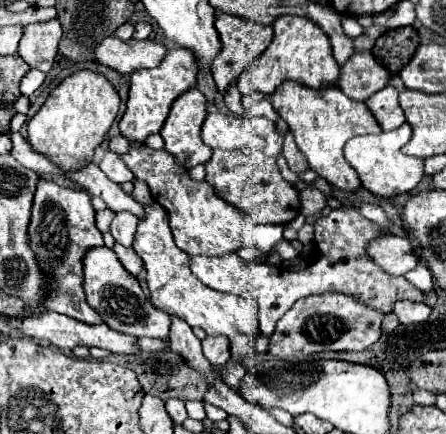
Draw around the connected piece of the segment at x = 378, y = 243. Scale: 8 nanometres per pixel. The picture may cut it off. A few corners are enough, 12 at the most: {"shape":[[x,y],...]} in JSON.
{"shape":[[382,234],[366,254],[392,276],[418,266],[408,238]]}

